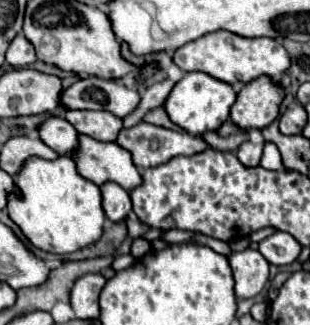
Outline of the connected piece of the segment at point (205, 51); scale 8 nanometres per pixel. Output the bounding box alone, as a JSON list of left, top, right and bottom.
[173,30,291,86]

